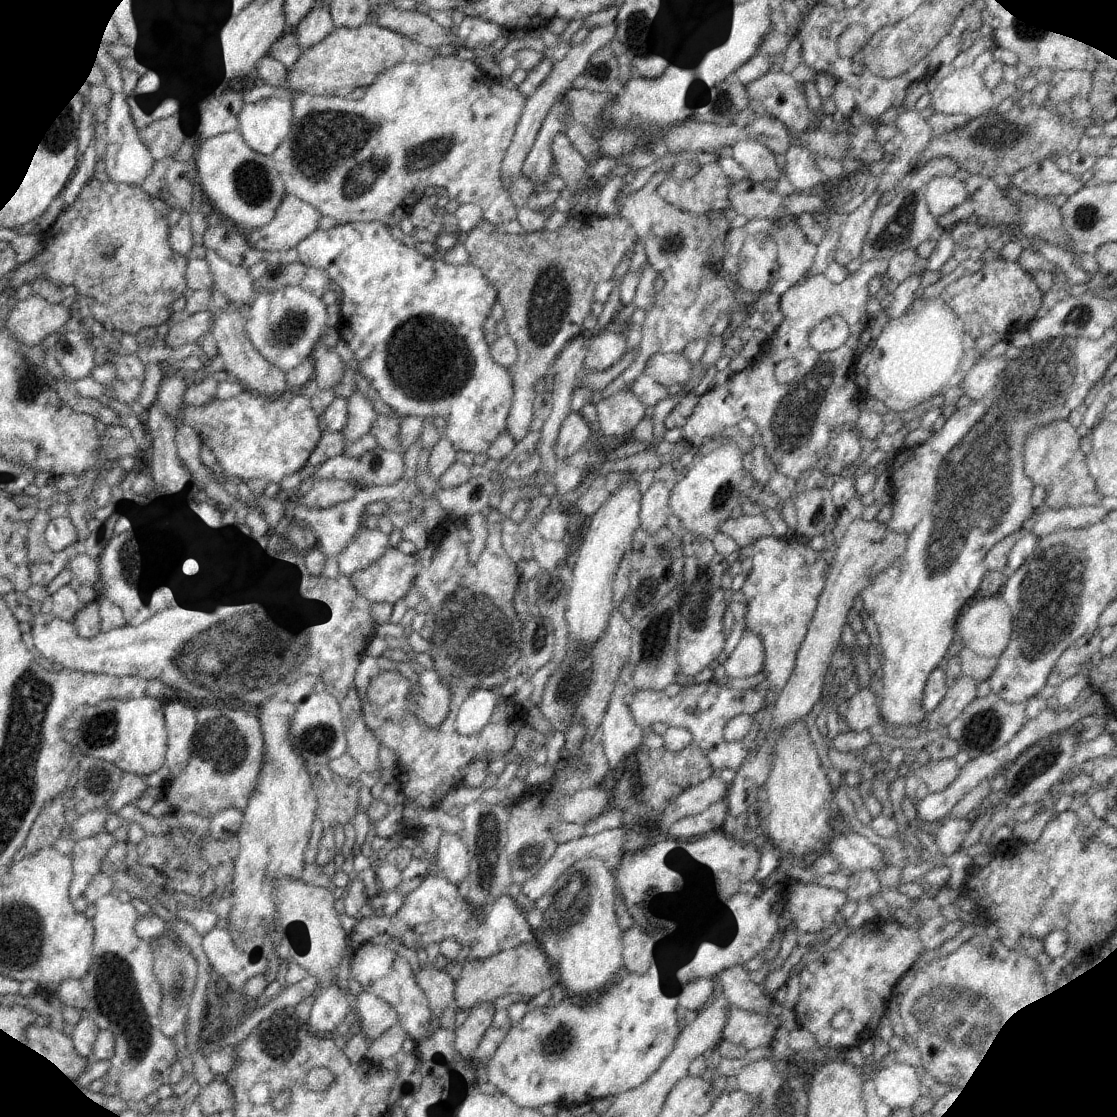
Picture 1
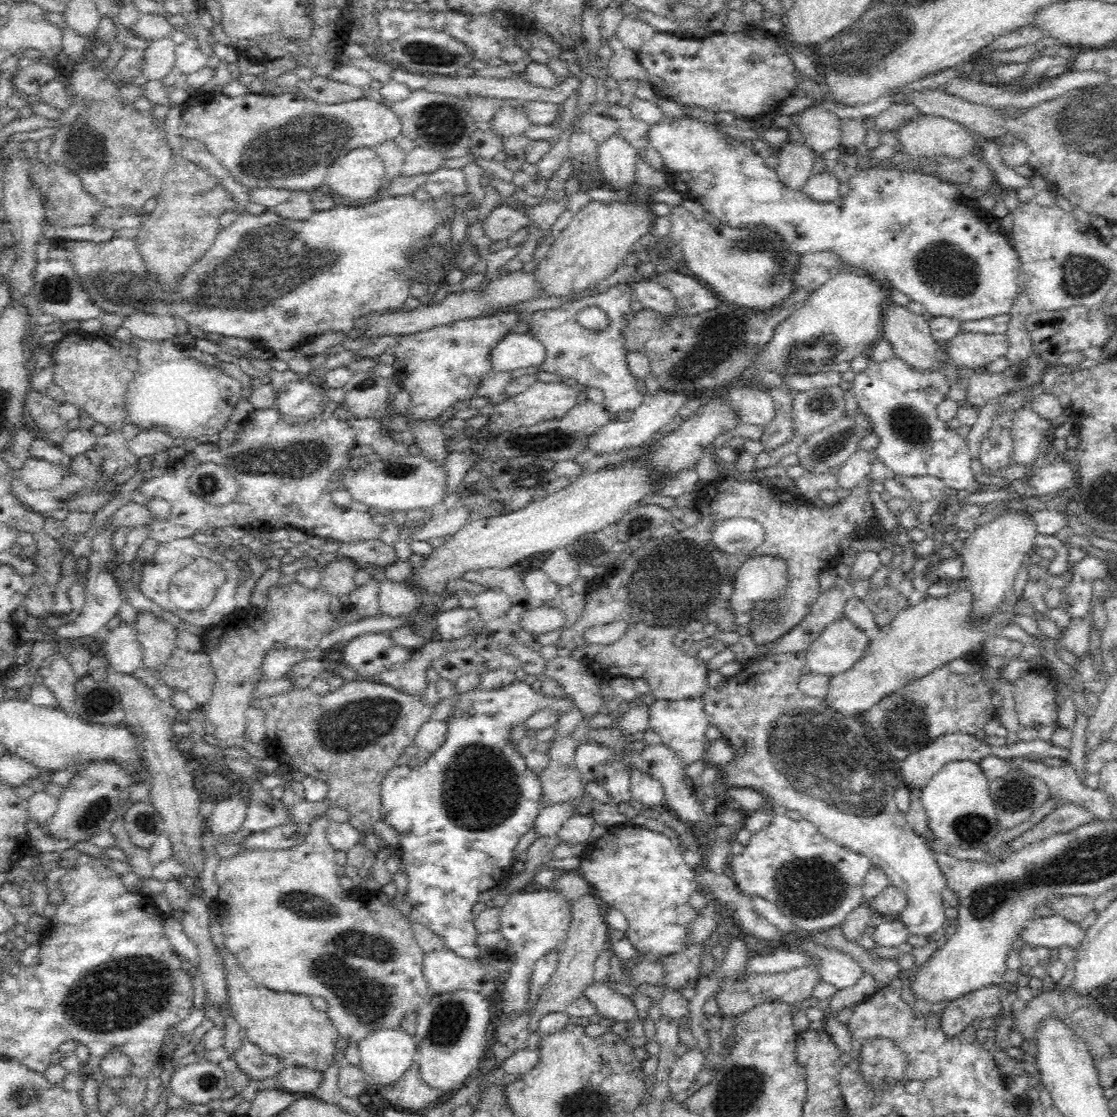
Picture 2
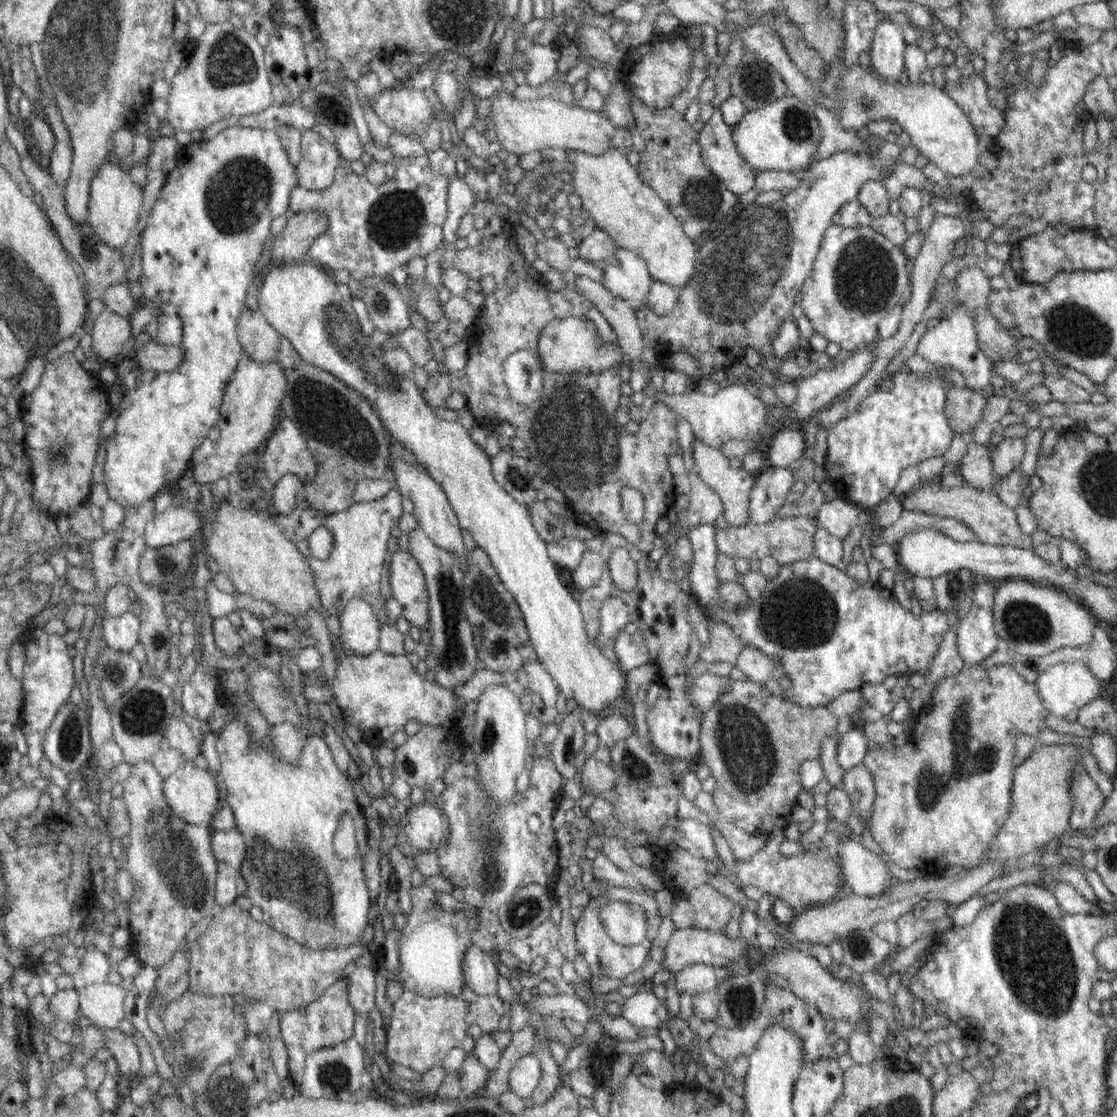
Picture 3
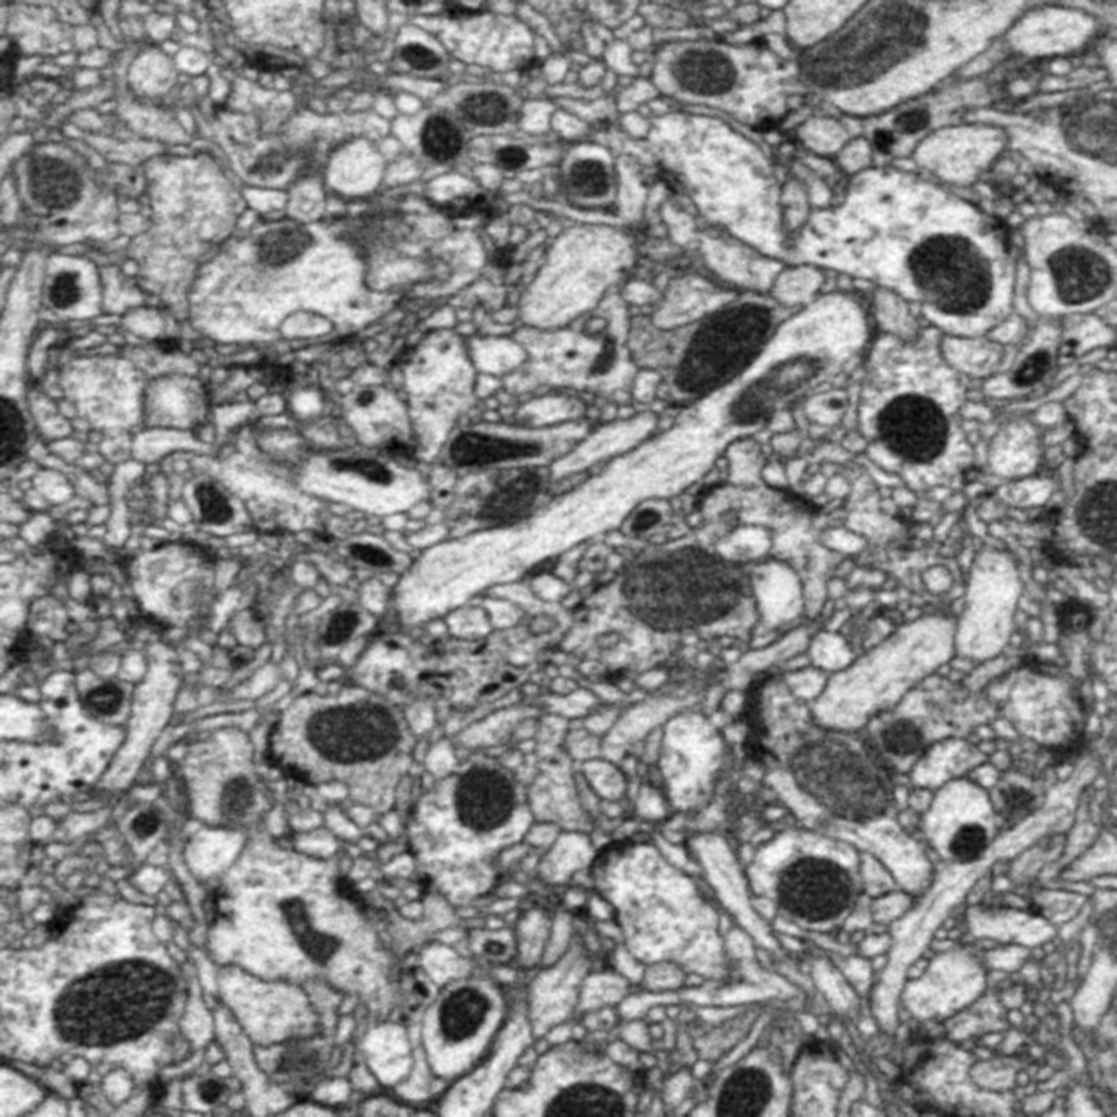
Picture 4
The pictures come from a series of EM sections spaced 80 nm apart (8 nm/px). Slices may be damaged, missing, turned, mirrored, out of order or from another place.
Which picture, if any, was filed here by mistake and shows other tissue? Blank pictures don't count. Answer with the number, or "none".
none

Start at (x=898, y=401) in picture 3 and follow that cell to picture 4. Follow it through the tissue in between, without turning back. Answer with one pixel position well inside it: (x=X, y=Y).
(x=664, y=918)

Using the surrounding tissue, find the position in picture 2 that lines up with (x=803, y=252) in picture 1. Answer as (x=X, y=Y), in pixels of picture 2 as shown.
(x=167, y=548)

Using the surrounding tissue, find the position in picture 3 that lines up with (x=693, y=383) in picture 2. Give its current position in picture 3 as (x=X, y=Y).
(x=372, y=440)

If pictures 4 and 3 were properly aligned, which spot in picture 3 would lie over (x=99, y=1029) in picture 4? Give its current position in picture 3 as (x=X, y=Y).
(x=1067, y=975)

